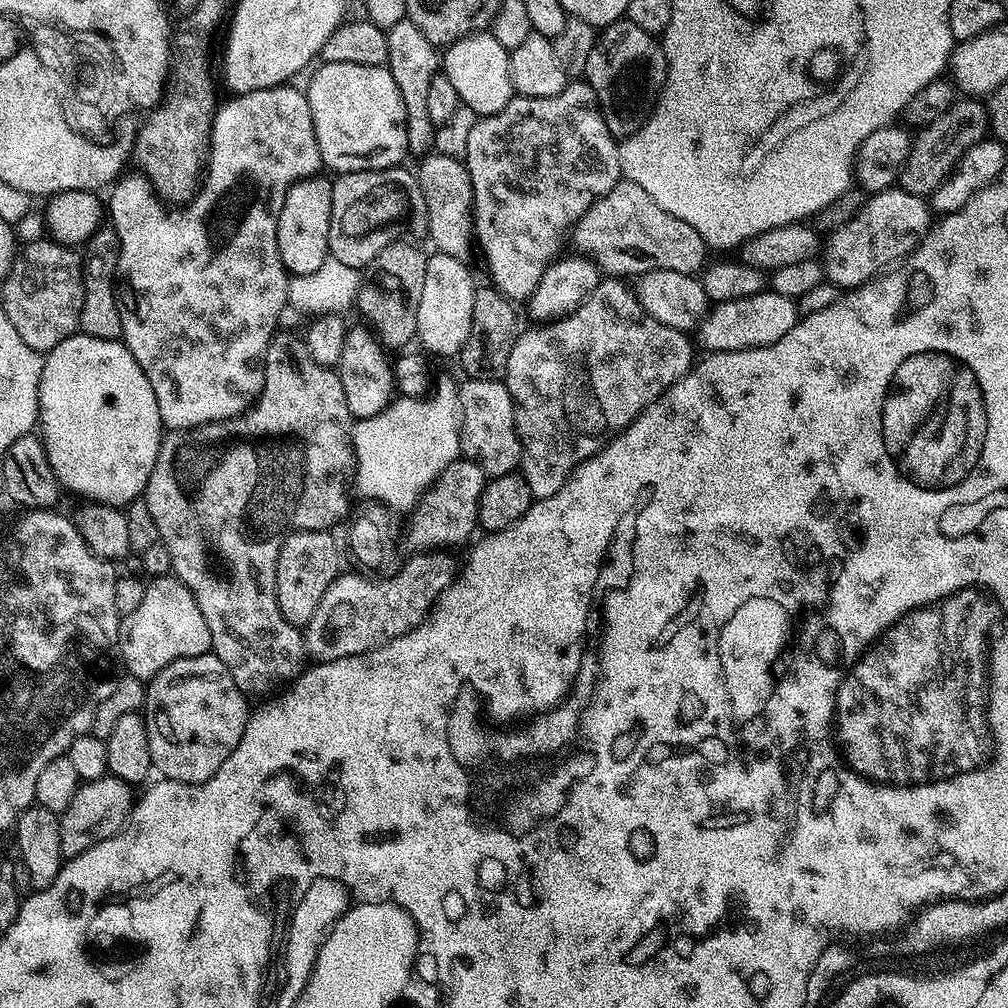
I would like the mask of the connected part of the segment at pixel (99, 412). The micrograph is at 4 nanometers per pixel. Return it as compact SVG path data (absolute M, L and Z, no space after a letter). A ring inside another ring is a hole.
M83 334L67 336L58 346L54 346L44 356L44 369L38 386L38 402L40 403L40 418L38 421L38 435L44 441L44 449L48 455L50 466L54 470L56 480L61 489L73 492L76 496L84 496L85 501L97 504L109 504L115 508L127 506L134 500L143 497L144 488L150 478L150 470L154 470L154 462L158 458L158 450L162 439L162 425L158 414L158 398L154 398L154 390L150 390L150 378L142 374L142 366L134 362L134 354L120 340L99 340Z

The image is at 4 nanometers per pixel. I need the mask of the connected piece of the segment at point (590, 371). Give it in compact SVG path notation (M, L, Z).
M604 278L601 279L600 285L588 295L587 300L578 306L578 310L574 310L569 316L563 316L560 320L541 323L536 328L528 328L517 335L514 342L514 350L510 350L510 362L508 369L504 375L504 380L510 390L510 398L514 406L514 422L516 423L516 433L520 439L520 467L519 471L526 478L526 486L530 486L530 494L533 501L545 500L554 494L558 494L558 490L562 490L562 486L568 481L574 469L582 462L586 462L591 456L602 451L608 441L629 428L638 418L638 414L642 414L642 410L646 406L650 406L660 398L660 395L666 391L674 382L678 382L686 373L689 372L693 363L692 344L687 339L685 333L679 332L677 328L666 326L662 322L658 322L654 318L650 318L650 314L646 314L646 310L642 310L642 306L636 301L635 293L628 288L623 279L620 278Z

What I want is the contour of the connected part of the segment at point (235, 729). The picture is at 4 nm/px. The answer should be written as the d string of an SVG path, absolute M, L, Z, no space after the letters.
M214 654L182 658L166 666L147 681L142 709L152 768L160 771L163 779L183 784L214 778L246 730L250 715L247 702L230 670Z

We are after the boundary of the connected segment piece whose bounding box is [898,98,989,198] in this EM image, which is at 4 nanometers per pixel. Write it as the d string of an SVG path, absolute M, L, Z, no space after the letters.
M960 98L946 114L934 118L912 136L912 145L906 154L906 162L900 171L898 187L915 196L931 197L932 192L954 170L954 166L974 146L985 139L988 131L988 110L979 99Z

